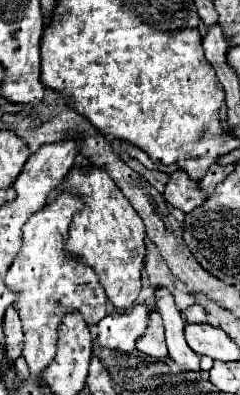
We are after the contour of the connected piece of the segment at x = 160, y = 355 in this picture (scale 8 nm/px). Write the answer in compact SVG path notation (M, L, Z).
M159 312L149 314L147 334L137 342L137 350L147 356L153 356L157 360L165 360L169 356L167 346L165 346L165 330L163 330L163 322L161 322Z

